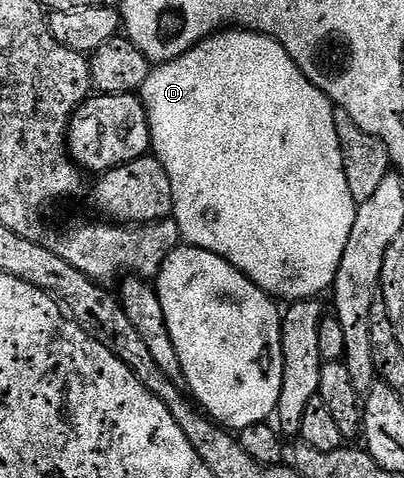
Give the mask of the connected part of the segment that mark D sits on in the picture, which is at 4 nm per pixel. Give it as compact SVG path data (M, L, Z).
M218 31L212 37L206 37L191 51L187 51L179 59L174 61L166 61L158 64L156 67L150 68L149 78L143 83L143 87L139 91L141 104L145 107L145 113L149 116L149 139L151 142L152 156L156 157L157 162L167 171L167 179L171 179L171 195L173 196L173 215L172 220L176 221L179 231L181 232L181 240L186 245L193 245L197 249L206 249L215 255L222 257L227 263L231 263L243 275L247 275L253 282L274 299L280 299L285 303L294 301L304 301L306 299L316 298L317 293L321 293L332 286L333 281L337 277L339 271L339 263L343 259L343 251L347 247L347 239L351 239L351 227L355 227L355 215L357 214L358 202L351 195L351 187L347 187L347 175L343 167L343 155L341 154L341 144L339 143L339 135L335 131L335 108L328 95L319 87L315 87L315 83L311 83L307 79L307 75L303 75L303 71L299 71L299 67L291 59L291 55L287 55L287 51L273 37L268 37L266 33L258 33L256 31Z

